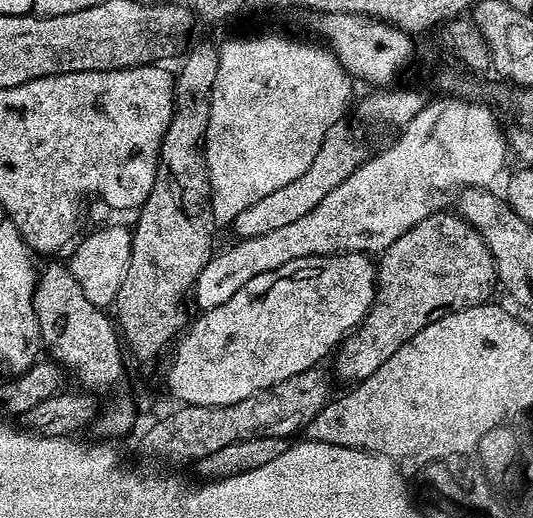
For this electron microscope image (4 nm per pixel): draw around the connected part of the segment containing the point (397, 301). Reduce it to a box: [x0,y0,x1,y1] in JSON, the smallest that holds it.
[334,211,497,383]

